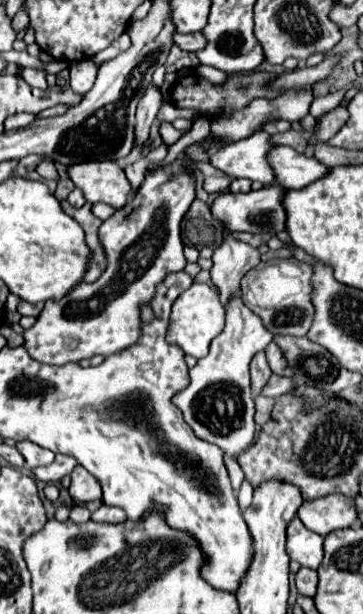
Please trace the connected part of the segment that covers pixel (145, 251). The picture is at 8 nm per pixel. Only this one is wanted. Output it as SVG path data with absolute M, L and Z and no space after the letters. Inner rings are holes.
M182 154L168 166L160 166L154 170L146 170L146 178L136 190L134 198L124 206L124 210L116 210L108 220L102 222L102 246L106 250L108 268L102 274L102 278L96 280L96 284L80 282L68 298L60 302L46 302L44 310L36 318L36 324L28 330L24 330L24 348L28 354L42 362L52 366L62 366L66 362L80 362L82 358L90 358L94 354L110 356L118 350L124 350L132 346L138 340L140 332L140 304L148 304L156 284L164 280L168 272L178 272L186 266L184 254L182 254L182 238L180 238L180 222L184 214L188 212L190 204L196 198L196 176L194 170L188 168L188 164L194 162L188 154Z

